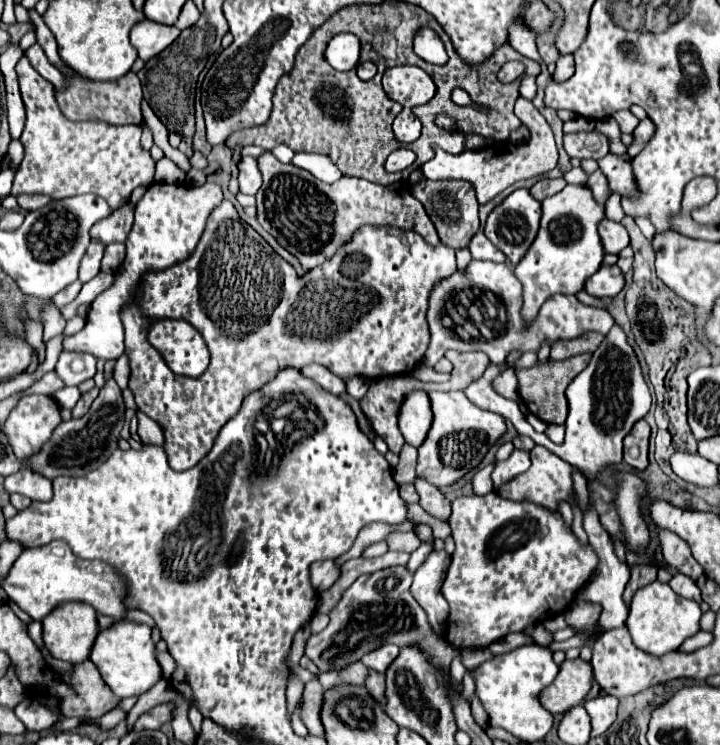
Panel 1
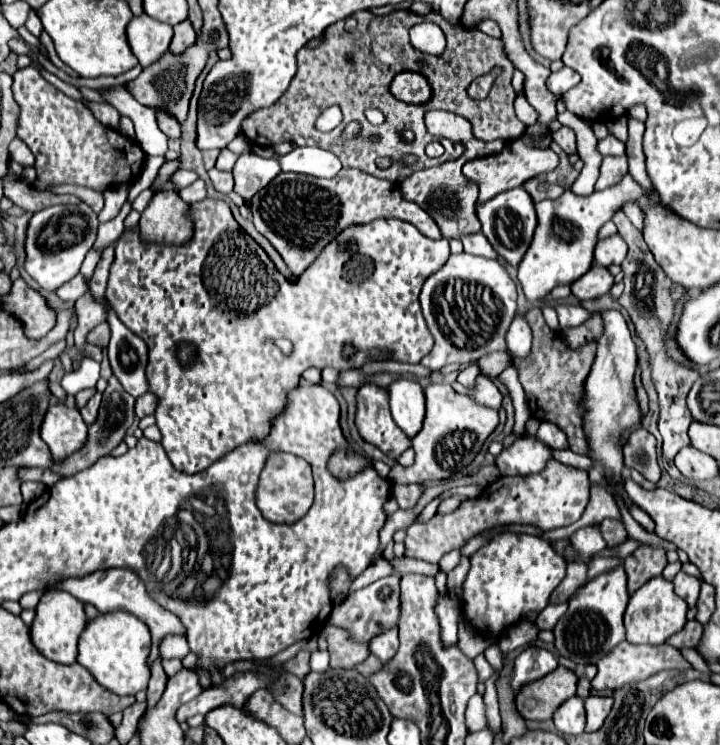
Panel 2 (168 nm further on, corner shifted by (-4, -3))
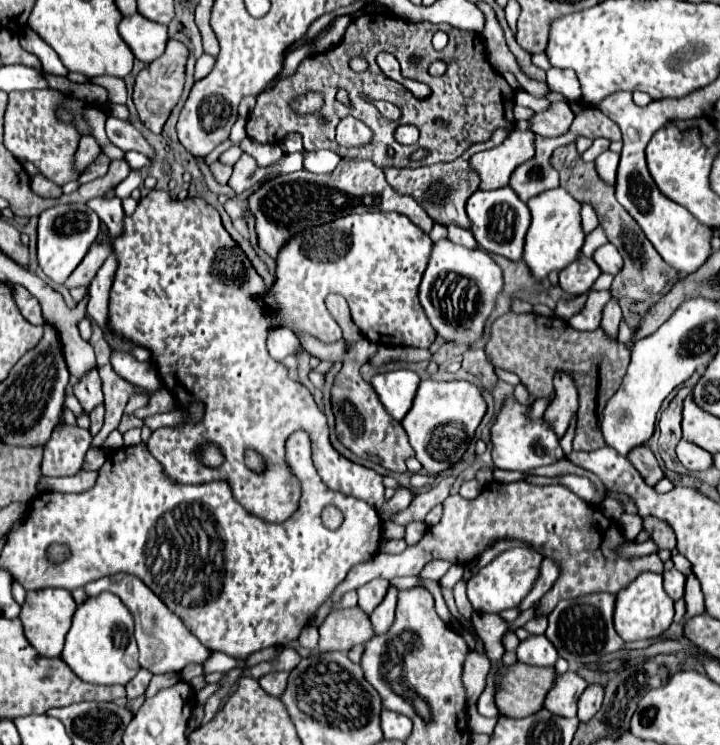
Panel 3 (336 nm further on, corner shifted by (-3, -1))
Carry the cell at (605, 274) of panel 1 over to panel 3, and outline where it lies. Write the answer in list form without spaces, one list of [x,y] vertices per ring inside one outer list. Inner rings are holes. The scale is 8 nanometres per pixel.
[[[581,255],[573,265],[559,273],[559,287],[569,295],[583,295],[591,291],[599,275],[601,275],[599,265],[593,259]]]

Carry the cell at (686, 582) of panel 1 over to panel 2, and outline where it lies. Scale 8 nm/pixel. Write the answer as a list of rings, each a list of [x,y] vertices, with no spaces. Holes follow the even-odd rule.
[[[680,571],[680,573],[674,577],[672,585],[674,585],[674,593],[676,593],[678,597],[682,597],[690,607],[696,603],[698,593],[700,593],[700,579],[690,577],[690,575],[686,575],[684,571]]]

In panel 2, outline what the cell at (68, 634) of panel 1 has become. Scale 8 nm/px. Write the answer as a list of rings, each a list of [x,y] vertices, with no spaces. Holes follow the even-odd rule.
[[[50,589],[42,595],[38,607],[36,607],[36,617],[30,627],[32,643],[34,647],[50,661],[56,663],[76,663],[76,651],[78,651],[78,637],[84,631],[88,619],[84,615],[84,605],[82,601],[74,599],[66,591],[56,591]]]

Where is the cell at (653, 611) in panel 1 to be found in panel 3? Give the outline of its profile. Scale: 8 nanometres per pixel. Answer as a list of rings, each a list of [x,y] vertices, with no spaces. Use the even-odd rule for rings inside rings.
[[[641,573],[633,585],[625,587],[621,593],[617,593],[617,605],[615,605],[615,629],[621,635],[623,641],[639,641],[639,639],[651,639],[665,633],[673,623],[673,599],[663,589],[663,575],[657,573]]]

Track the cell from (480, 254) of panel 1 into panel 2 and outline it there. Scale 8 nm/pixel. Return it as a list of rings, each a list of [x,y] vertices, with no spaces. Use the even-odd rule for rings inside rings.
[[[474,233],[474,235],[462,235],[460,237],[464,251],[472,253],[472,255],[480,255],[480,257],[488,257],[488,259],[498,259],[498,255],[494,253],[494,249],[490,247],[488,239],[482,233]]]

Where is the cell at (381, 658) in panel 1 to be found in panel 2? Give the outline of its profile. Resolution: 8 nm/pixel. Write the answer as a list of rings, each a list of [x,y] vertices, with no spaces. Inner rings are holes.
[[[398,627],[390,631],[382,631],[382,635],[376,635],[370,641],[370,653],[374,653],[382,663],[392,659],[396,649],[398,649]]]

